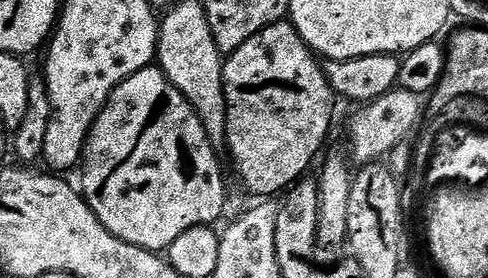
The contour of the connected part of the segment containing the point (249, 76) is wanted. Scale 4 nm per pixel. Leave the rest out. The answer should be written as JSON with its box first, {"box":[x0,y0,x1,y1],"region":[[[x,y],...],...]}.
{"box":[223,22,336,198],"region":[[[280,22],[262,28],[249,42],[245,42],[237,51],[230,53],[226,57],[223,65],[223,89],[225,90],[225,102],[227,103],[227,139],[225,148],[231,151],[231,160],[235,163],[235,172],[239,175],[239,180],[251,192],[256,192],[259,198],[275,198],[279,191],[290,189],[304,175],[303,172],[315,160],[315,155],[323,148],[323,143],[327,140],[327,135],[331,132],[331,115],[335,112],[336,93],[333,91],[332,81],[327,80],[325,73],[319,69],[320,61],[314,52],[307,47],[305,41],[297,34],[294,24],[290,22]]]}

